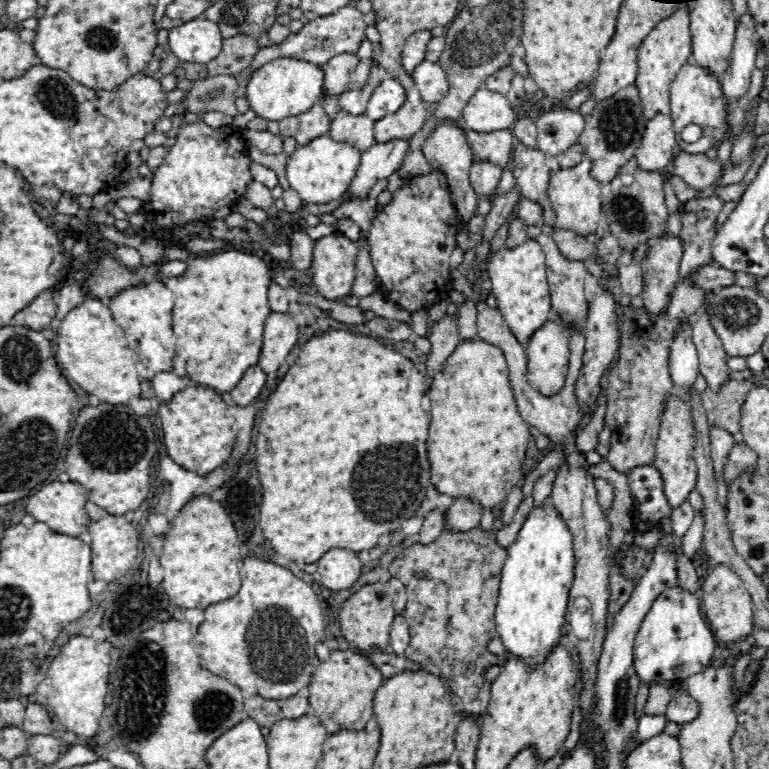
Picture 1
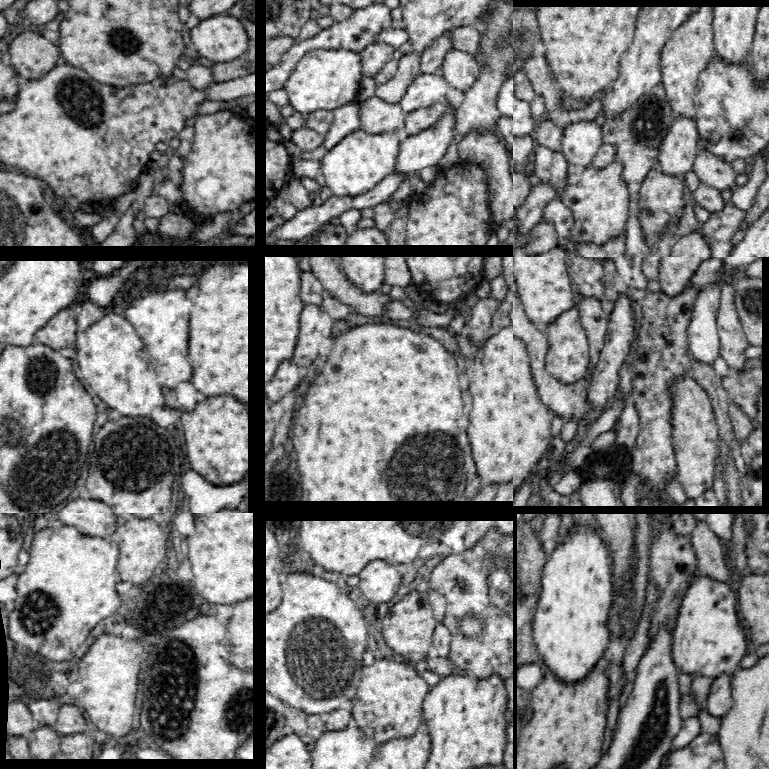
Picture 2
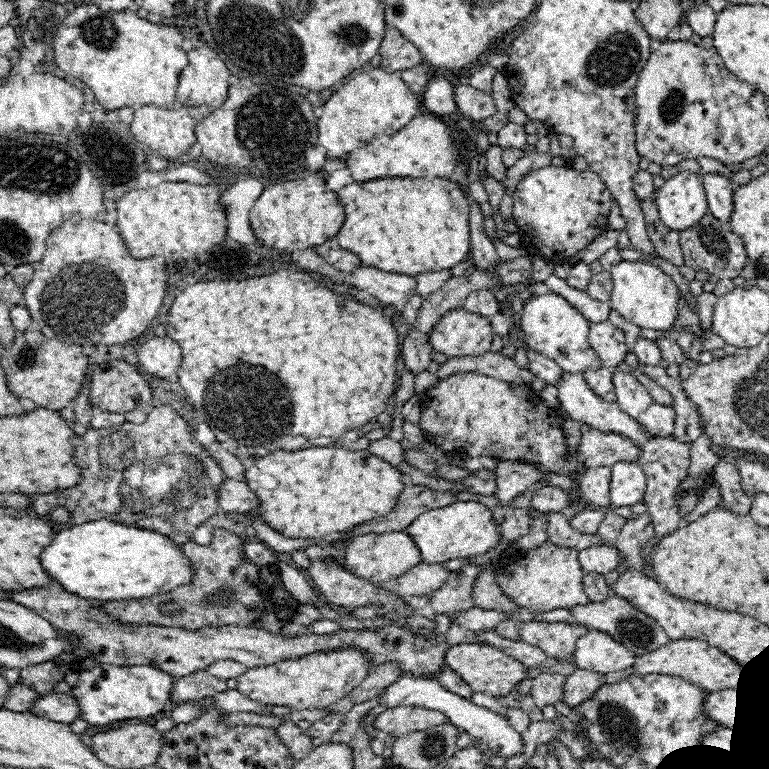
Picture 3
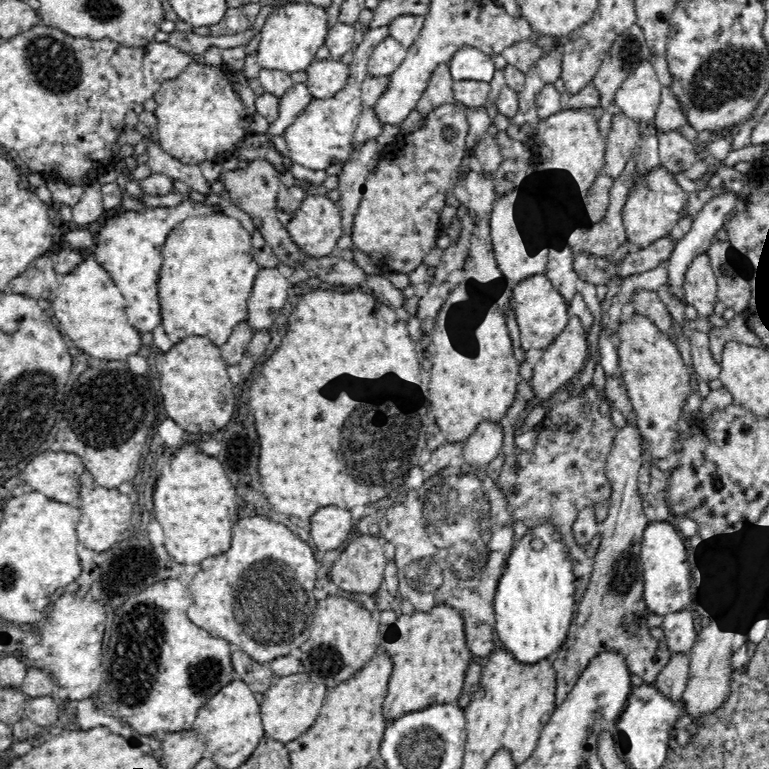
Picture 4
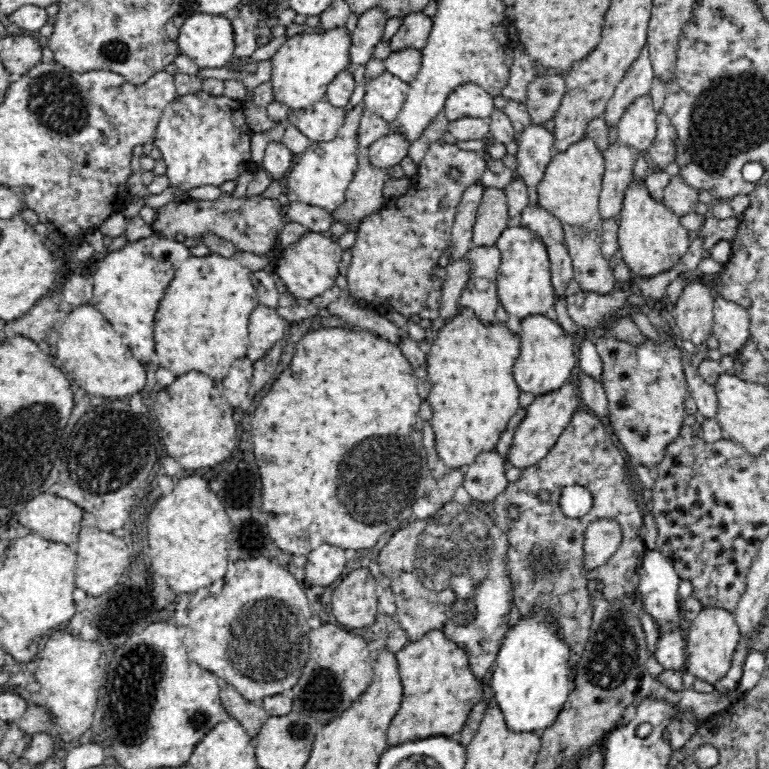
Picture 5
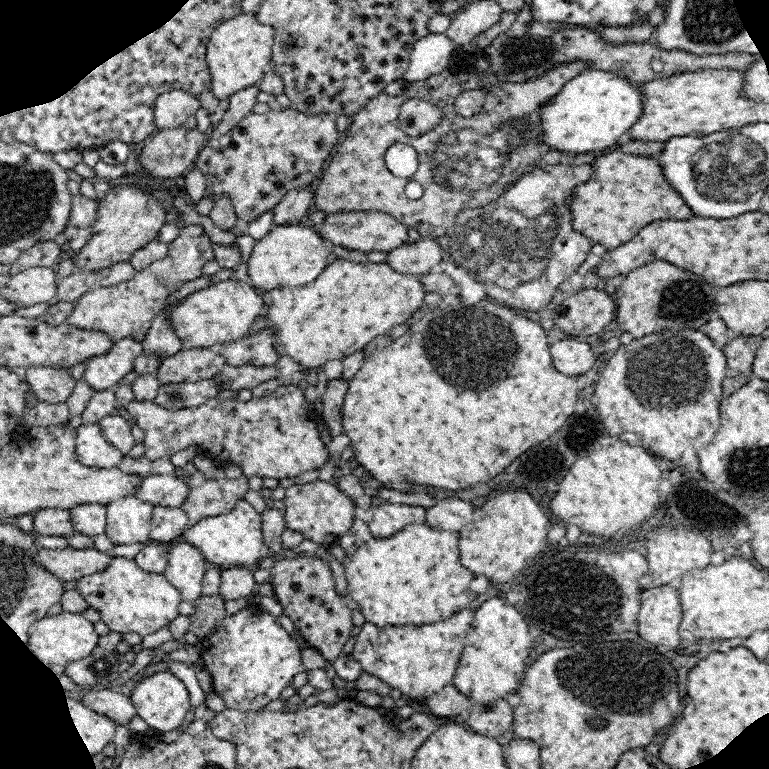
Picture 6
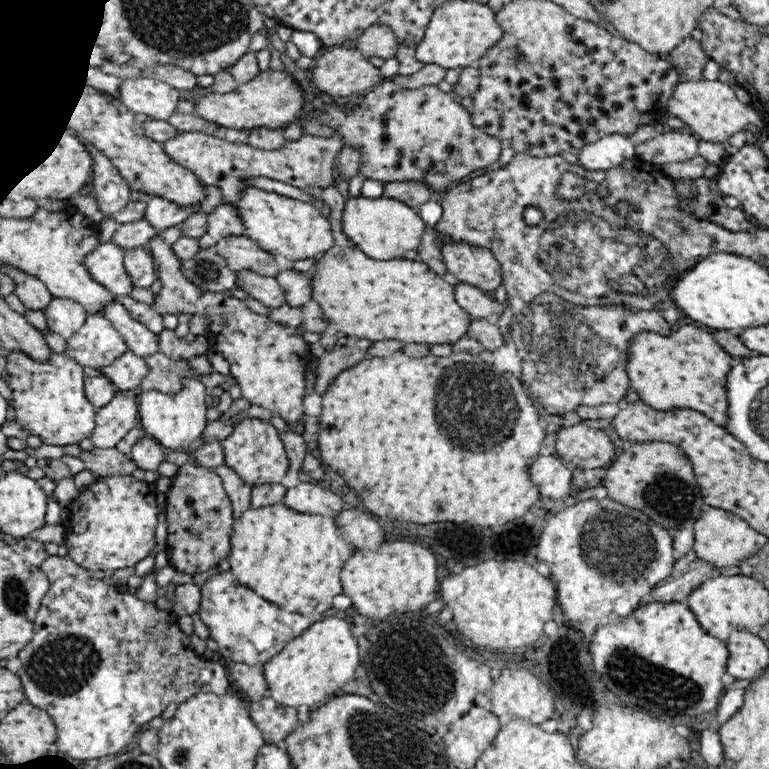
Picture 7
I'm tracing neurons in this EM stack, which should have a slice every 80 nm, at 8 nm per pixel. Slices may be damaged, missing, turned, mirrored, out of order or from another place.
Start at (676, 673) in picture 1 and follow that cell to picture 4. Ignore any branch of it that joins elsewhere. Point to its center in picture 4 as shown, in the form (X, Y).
(667, 586)

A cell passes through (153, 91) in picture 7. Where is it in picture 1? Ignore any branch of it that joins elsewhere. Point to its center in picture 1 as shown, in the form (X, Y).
(656, 153)

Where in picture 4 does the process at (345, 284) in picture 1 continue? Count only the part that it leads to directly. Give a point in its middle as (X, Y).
(315, 228)

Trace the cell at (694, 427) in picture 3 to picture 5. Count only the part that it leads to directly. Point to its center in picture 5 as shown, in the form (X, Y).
(417, 27)

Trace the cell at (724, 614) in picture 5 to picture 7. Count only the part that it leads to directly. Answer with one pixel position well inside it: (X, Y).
(711, 107)

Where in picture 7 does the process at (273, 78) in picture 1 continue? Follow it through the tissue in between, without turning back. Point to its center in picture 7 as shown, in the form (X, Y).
(48, 396)

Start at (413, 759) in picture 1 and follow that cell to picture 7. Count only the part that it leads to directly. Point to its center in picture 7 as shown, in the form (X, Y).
(686, 369)

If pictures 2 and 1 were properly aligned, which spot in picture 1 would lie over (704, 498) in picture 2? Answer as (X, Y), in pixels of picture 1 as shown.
(678, 507)

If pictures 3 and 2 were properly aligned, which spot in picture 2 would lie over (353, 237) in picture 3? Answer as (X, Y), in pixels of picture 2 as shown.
(243, 381)

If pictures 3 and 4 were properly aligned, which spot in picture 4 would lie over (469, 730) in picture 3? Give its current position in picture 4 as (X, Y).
(716, 232)

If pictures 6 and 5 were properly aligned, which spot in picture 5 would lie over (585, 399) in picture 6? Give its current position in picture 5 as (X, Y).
(278, 555)

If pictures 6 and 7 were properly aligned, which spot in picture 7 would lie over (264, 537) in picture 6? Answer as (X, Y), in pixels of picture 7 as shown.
(197, 435)

